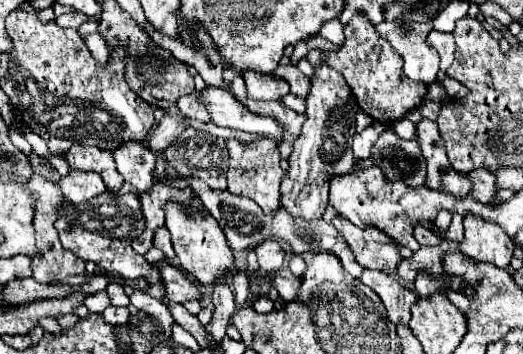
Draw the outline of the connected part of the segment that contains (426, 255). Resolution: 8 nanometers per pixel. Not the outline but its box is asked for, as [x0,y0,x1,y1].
[398,241,458,281]

